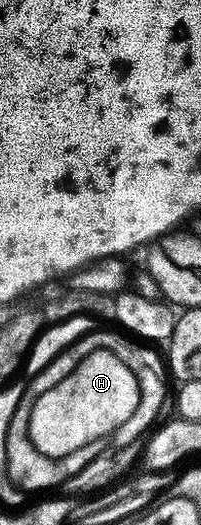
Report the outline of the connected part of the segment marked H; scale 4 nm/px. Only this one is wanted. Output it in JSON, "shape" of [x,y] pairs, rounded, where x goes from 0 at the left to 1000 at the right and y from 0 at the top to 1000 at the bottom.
{"shape":[[[493,663],[428,672],[393,690],[254,739],[214,739],[159,777],[144,796],[154,840],[244,872],[294,874],[433,842],[537,832],[682,779],[682,724],[582,676],[542,665]]]}

